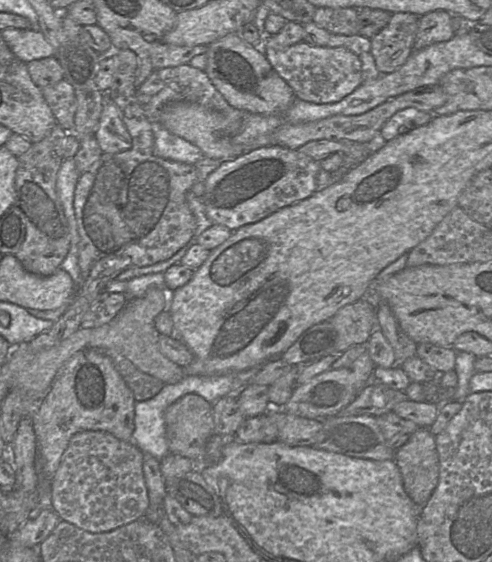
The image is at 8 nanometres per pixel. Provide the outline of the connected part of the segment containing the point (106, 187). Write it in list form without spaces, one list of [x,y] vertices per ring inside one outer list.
[[[113,49],[112,55],[118,59],[118,69],[107,94],[122,112],[123,122],[132,137],[132,146],[129,150],[118,153],[103,153],[100,160],[78,178],[74,193],[74,210],[80,236],[80,287],[68,310],[53,327],[29,342],[33,350],[55,347],[70,337],[80,328],[82,318],[99,294],[105,291],[109,281],[126,269],[150,266],[168,260],[189,242],[196,229],[196,219],[189,208],[187,193],[197,181],[197,166],[154,155],[152,126],[136,98],[137,55],[129,49]]]

